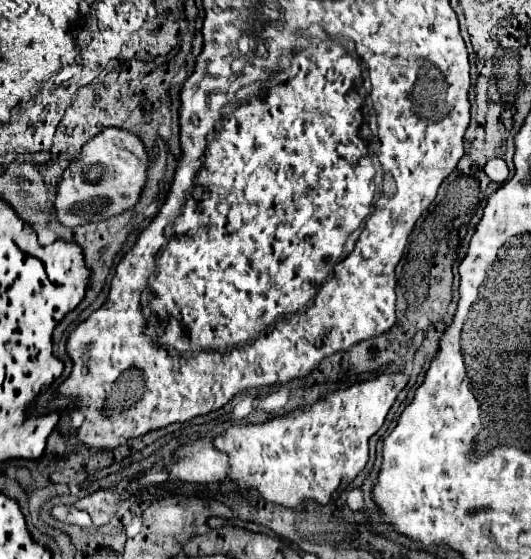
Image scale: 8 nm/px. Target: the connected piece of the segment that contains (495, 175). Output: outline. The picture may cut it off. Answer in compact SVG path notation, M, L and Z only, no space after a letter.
M502 158L488 160L488 164L484 166L484 172L488 174L488 178L492 182L498 182L498 184L506 182L508 180L508 174L510 174L510 170L508 170L508 166L506 166L506 162Z

